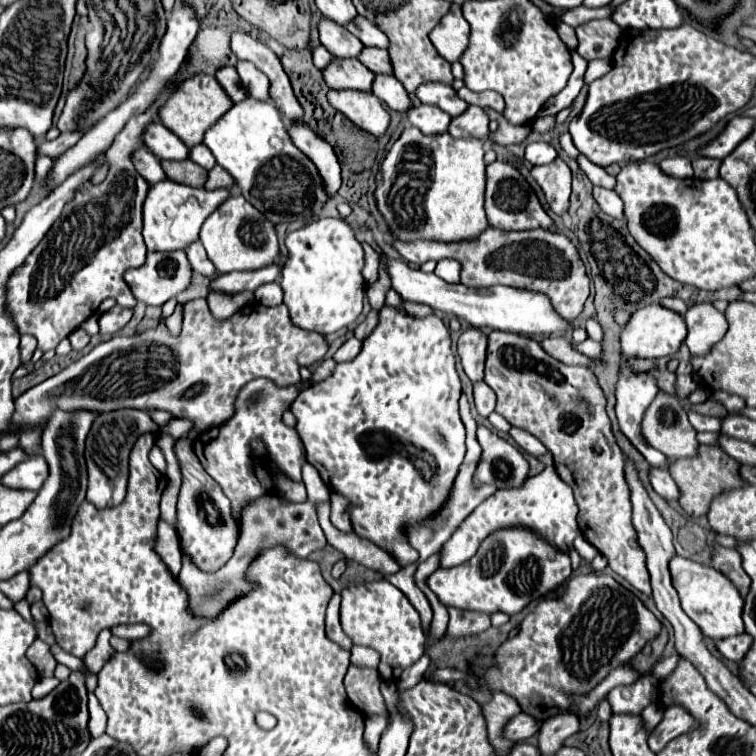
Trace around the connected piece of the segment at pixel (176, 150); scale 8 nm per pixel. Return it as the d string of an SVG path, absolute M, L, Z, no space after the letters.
M151 121L145 131L143 131L143 145L159 159L171 159L171 161L181 161L189 155L189 149L181 139L175 137L165 125L159 121Z

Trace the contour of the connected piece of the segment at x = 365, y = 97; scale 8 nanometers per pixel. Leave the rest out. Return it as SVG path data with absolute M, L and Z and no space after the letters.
M355 89L329 91L327 99L331 107L375 137L381 137L389 127L389 113L373 93L361 93Z

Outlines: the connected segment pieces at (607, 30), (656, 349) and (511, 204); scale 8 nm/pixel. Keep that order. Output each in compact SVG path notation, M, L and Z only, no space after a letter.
M593 19L577 27L579 47L577 53L587 61L609 59L619 45L621 27L611 19Z
M657 303L645 305L637 309L631 319L627 321L625 329L621 331L619 343L621 343L621 357L639 357L639 359L655 359L655 357L665 357L675 351L679 351L681 343L687 337L687 325L681 315L677 315L671 309L665 309Z
M495 161L487 165L487 189L485 189L485 213L491 227L499 227L503 231L525 231L525 229L549 229L553 227L553 219L541 207L535 191L525 181L525 177L511 165L503 161Z

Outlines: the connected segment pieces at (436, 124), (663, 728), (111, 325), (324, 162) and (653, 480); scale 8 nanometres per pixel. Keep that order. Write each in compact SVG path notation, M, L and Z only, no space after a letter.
M415 105L413 109L407 111L407 119L413 127L421 129L425 135L445 133L451 121L451 117L445 111L437 109L435 105Z
M669 707L665 713L663 713L663 719L661 723L649 733L649 739L647 739L647 745L649 749L653 749L653 753L659 753L673 737L689 731L695 727L695 719L681 707Z
M115 305L113 309L101 313L99 317L99 335L113 335L119 329L125 327L125 323L131 319L133 309L125 309L121 305Z
M303 121L291 123L289 137L293 145L297 145L297 149L301 149L313 161L313 165L317 165L321 181L325 181L325 187L329 189L329 199L333 199L333 195L341 187L341 165L337 161L335 149L327 141L317 137Z
M651 467L651 469L649 469L649 483L651 483L651 487L655 489L655 493L659 493L663 499L667 499L667 501L677 501L677 499L679 499L677 485L675 485L675 481L673 481L673 477L669 475L667 469Z

